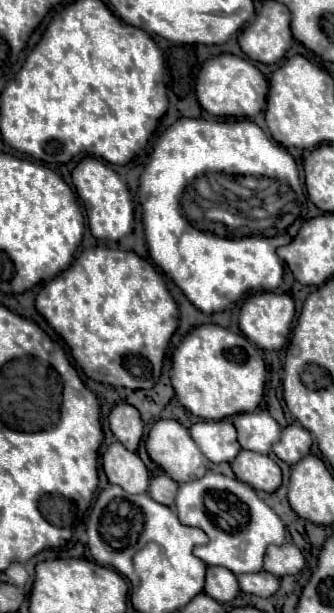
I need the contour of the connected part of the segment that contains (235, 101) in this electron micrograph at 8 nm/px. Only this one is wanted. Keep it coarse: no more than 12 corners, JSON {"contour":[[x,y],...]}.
{"contour":[[234,54],[204,62],[196,98],[212,116],[252,118],[268,82]]}

